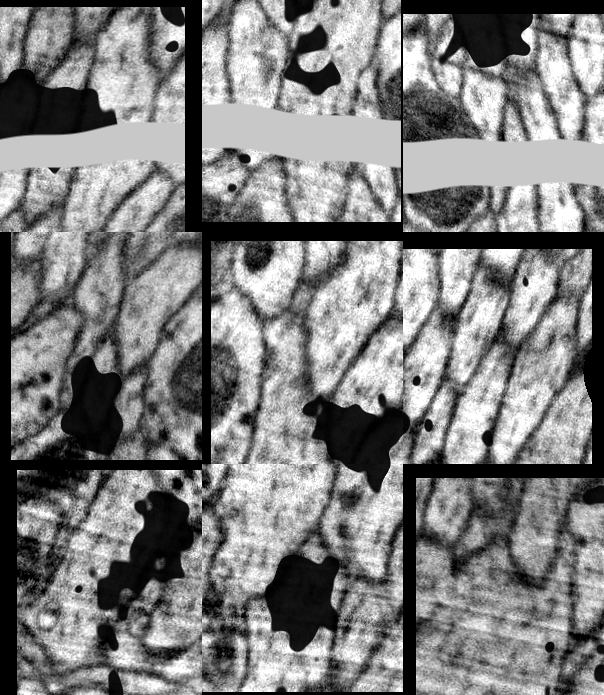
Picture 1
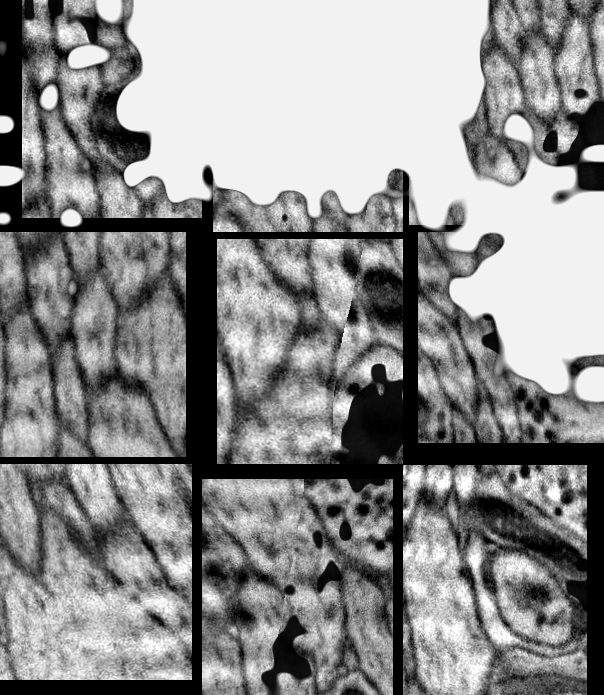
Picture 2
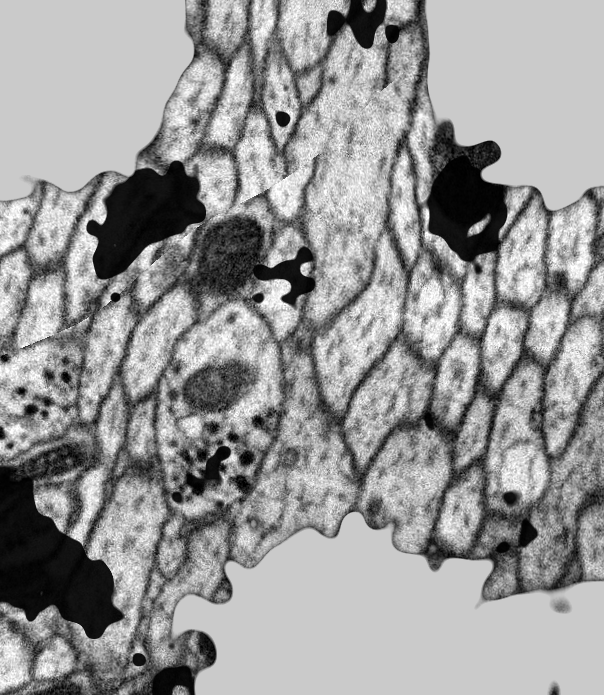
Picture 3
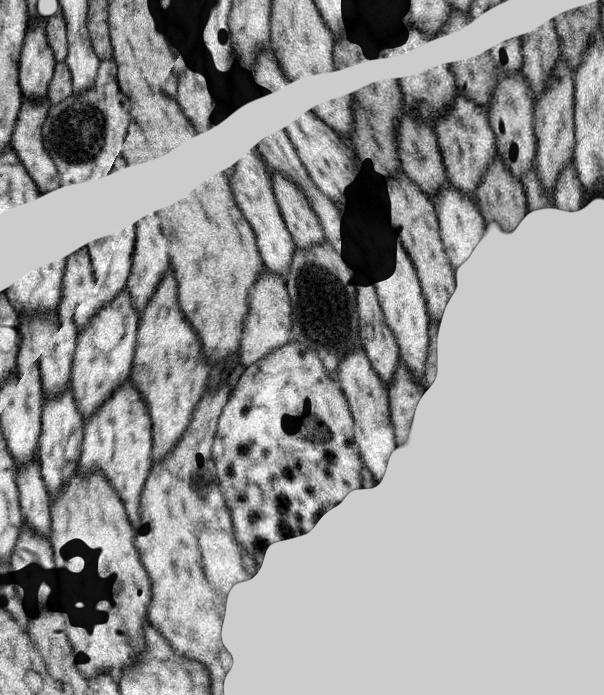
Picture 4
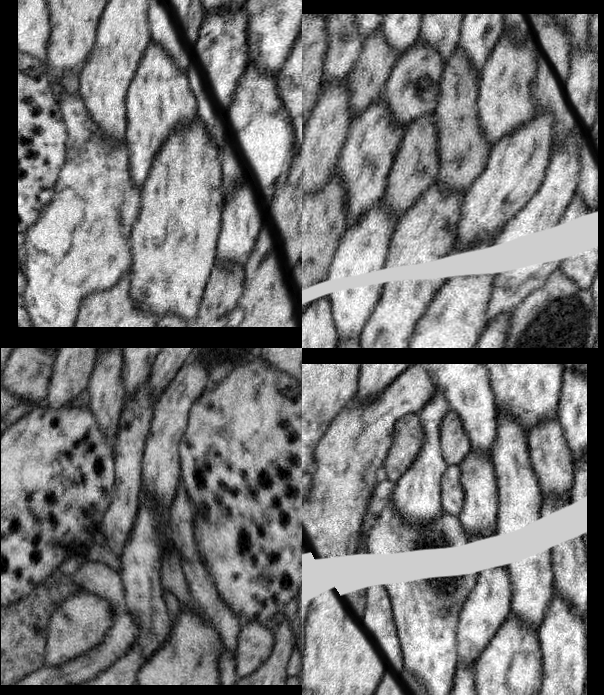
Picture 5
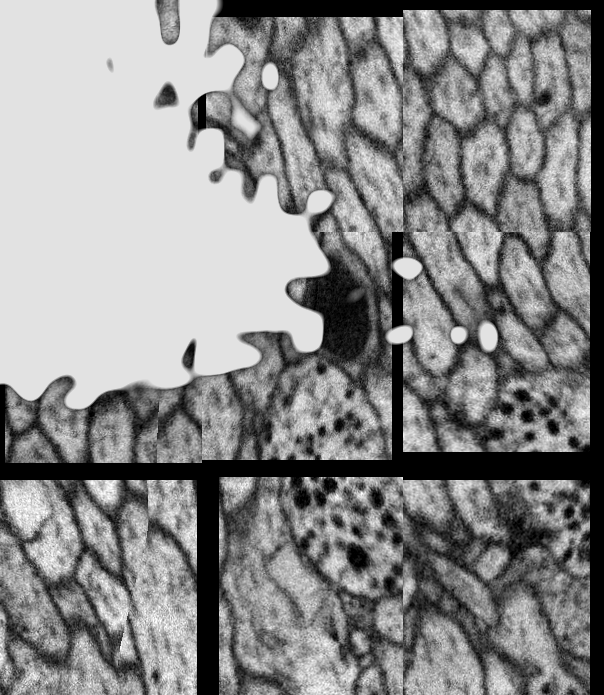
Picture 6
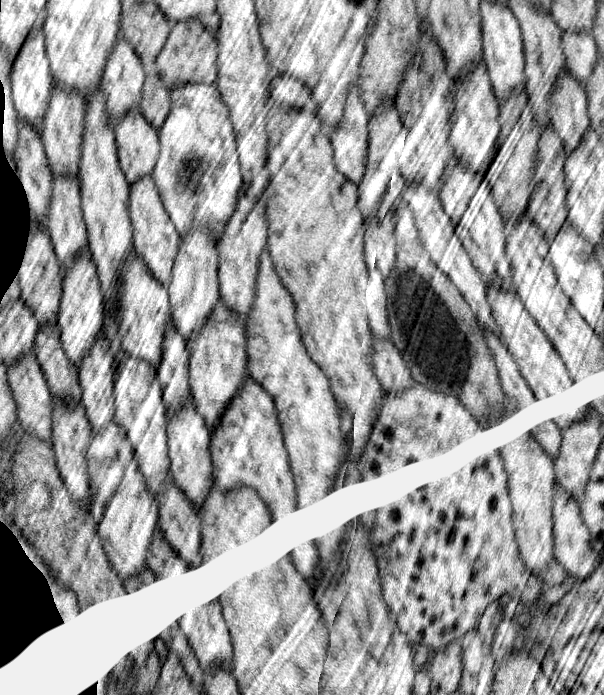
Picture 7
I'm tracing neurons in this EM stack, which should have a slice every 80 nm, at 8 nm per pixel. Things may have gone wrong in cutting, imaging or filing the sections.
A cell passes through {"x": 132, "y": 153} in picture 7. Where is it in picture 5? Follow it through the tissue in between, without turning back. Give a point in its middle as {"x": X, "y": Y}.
{"x": 480, "y": 514}

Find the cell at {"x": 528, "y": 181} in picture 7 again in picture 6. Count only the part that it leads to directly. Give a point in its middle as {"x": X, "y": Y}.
{"x": 406, "y": 115}

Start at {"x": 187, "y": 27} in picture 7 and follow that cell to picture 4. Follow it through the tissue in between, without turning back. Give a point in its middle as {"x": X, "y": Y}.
{"x": 96, "y": 22}

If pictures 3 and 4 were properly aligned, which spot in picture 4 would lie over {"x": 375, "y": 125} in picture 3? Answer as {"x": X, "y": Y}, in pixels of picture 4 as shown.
{"x": 138, "y": 135}

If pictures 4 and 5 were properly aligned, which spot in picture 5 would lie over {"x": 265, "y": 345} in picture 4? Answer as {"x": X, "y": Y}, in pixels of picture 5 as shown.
{"x": 29, "y": 36}

